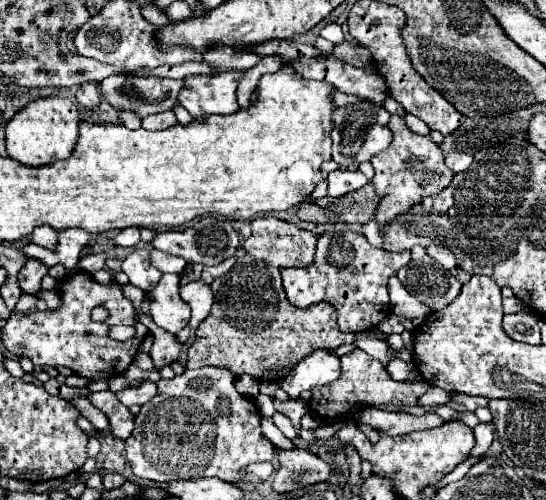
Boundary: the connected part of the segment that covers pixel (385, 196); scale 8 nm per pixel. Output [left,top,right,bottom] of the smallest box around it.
[371,114,453,232]

